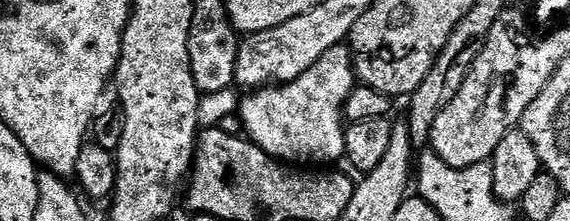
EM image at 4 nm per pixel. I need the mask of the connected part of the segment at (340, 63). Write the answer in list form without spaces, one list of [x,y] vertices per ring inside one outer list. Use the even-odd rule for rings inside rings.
[[[346,44],[333,47],[297,80],[248,92],[247,98],[238,102],[237,117],[243,120],[242,132],[251,144],[276,161],[295,167],[334,166],[331,165],[334,161],[342,162],[345,157],[343,108],[356,84],[350,48]]]

